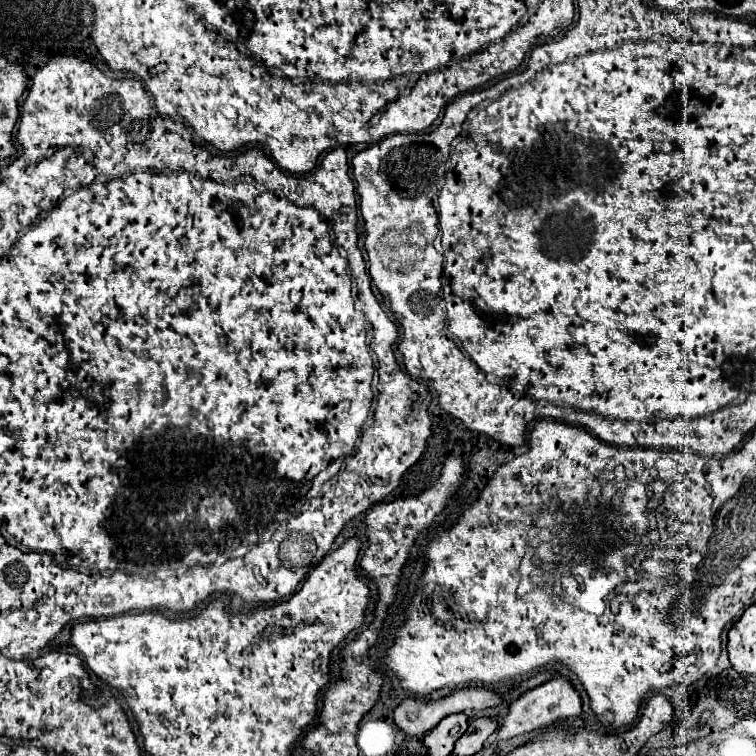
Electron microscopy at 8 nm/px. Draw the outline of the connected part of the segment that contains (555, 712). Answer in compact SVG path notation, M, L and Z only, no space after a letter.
M554 678L548 680L528 692L524 692L520 698L516 698L510 704L510 712L504 718L502 728L498 730L498 738L500 740L510 740L514 736L522 736L522 734L530 734L532 730L540 730L540 728L548 728L560 720L572 720L576 716L580 716L582 712L582 700L578 696L578 692L574 690L574 686L566 680L566 678Z

